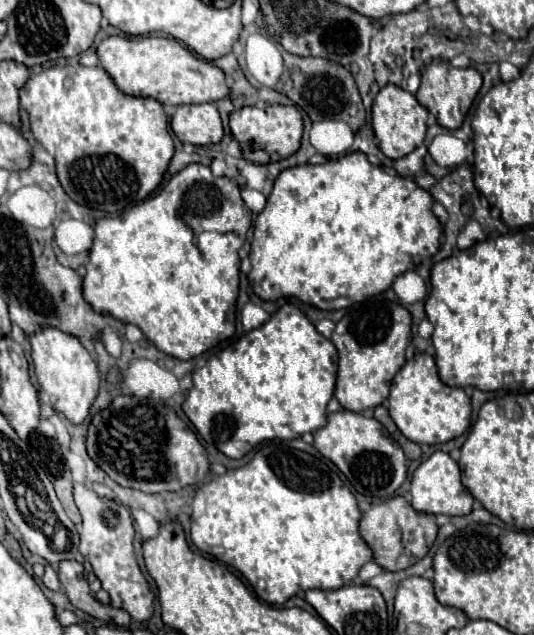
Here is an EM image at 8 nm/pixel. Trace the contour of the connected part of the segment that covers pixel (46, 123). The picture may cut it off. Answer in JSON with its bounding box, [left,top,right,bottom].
[20,47,174,213]

